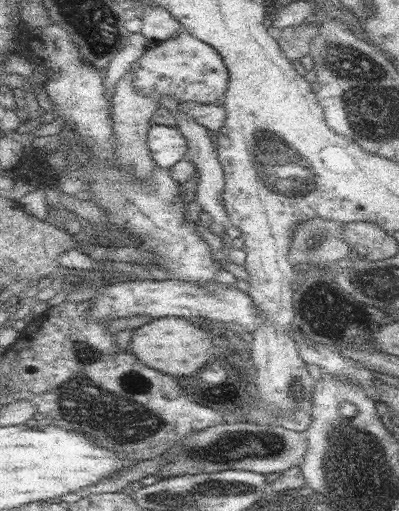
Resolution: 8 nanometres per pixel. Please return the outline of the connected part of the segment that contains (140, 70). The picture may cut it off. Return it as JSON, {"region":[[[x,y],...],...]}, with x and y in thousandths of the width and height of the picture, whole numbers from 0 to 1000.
{"region":[[[466,53],[426,78],[376,84],[366,104],[331,125],[346,180],[388,192],[404,204],[416,194],[511,204],[566,198],[579,170],[576,139],[551,100]]]}

